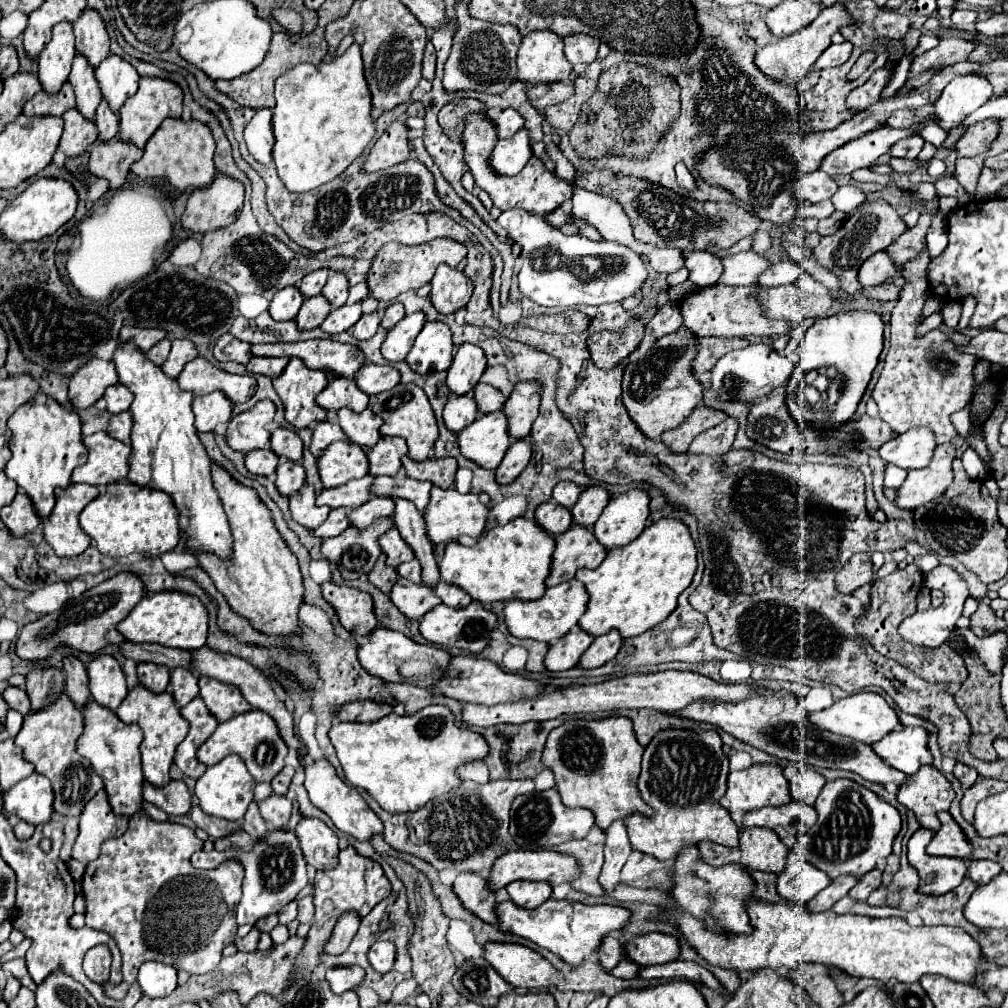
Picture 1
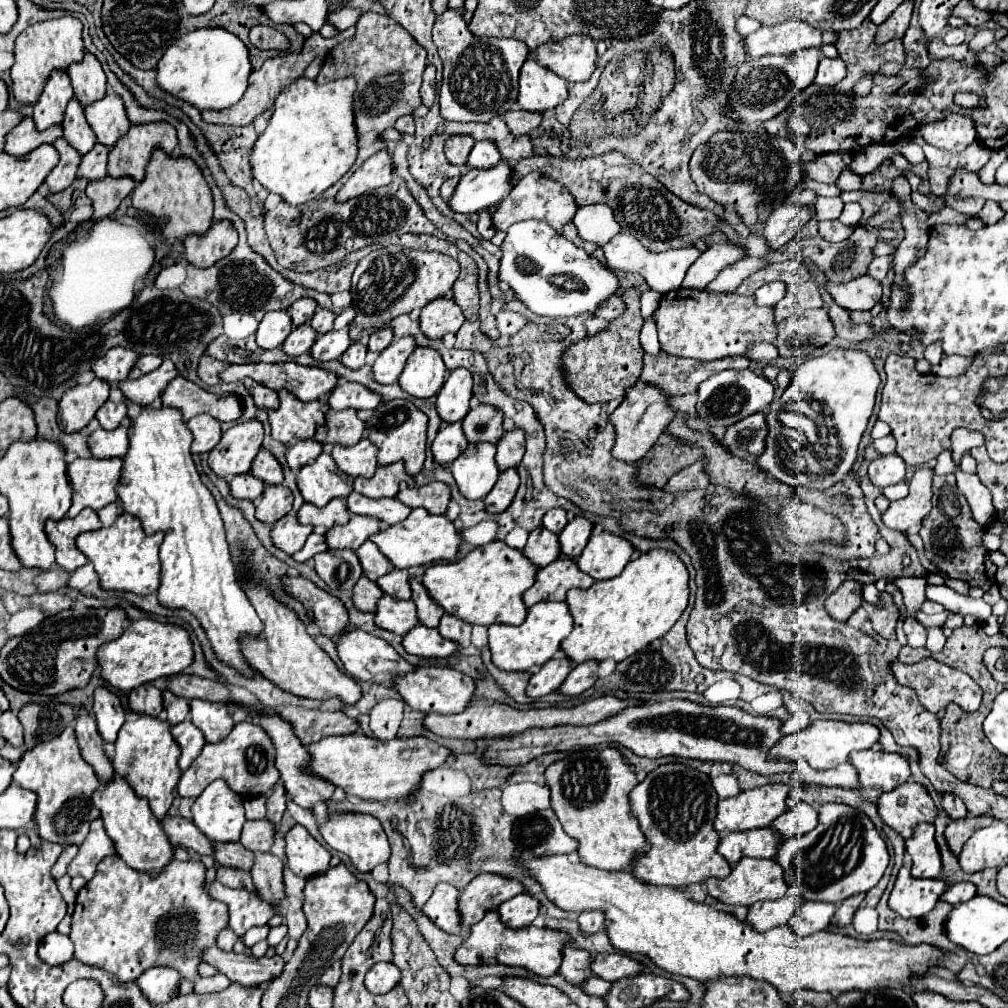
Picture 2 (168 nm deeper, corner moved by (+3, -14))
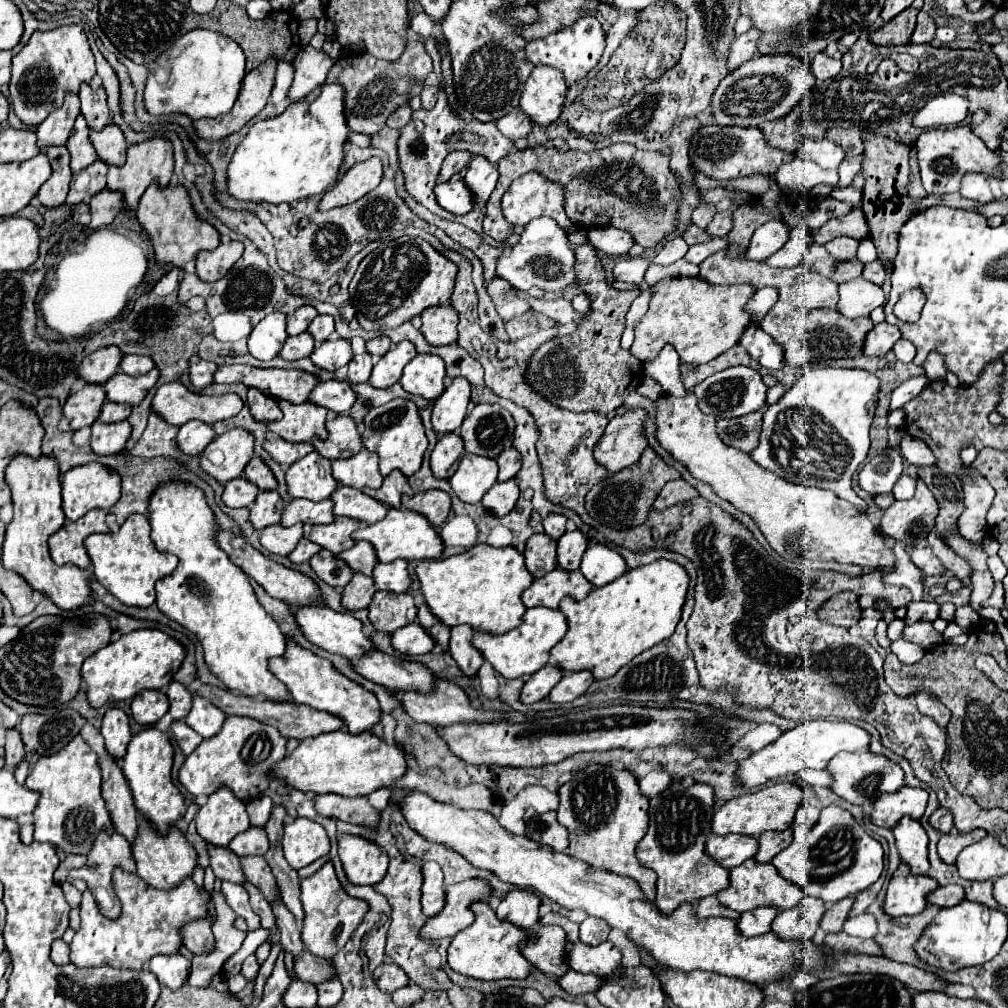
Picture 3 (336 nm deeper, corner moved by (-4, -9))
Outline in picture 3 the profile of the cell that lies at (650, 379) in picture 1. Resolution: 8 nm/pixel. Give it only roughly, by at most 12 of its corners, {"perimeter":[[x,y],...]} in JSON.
{"perimeter":[[645,411],[611,417],[593,457],[609,473],[639,461]]}

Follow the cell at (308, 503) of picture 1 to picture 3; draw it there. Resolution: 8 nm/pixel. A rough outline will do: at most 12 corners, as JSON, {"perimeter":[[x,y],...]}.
{"perimeter":[[269,525],[259,541],[275,555],[289,555],[303,525]]}

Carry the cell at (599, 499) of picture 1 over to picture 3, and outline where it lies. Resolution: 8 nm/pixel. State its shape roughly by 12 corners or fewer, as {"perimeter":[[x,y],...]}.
{"perimeter":[[581,531],[557,541],[557,565],[577,571],[587,549]]}

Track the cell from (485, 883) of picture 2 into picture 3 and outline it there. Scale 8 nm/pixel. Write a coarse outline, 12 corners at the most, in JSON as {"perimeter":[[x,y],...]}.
{"perimeter":[[487,881],[445,887],[443,909],[425,921],[425,941],[455,937],[473,921],[471,901],[489,899]]}

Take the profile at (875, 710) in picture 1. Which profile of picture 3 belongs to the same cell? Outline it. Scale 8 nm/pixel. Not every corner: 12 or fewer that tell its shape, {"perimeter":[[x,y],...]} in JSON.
{"perimeter":[[805,721],[741,761],[751,789],[803,769],[825,769],[871,737],[847,721]]}

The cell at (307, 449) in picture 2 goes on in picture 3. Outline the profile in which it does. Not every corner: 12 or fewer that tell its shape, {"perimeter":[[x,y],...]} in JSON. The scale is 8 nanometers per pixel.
{"perimeter":[[267,431],[263,449],[283,467],[305,453],[309,443],[291,445]]}

